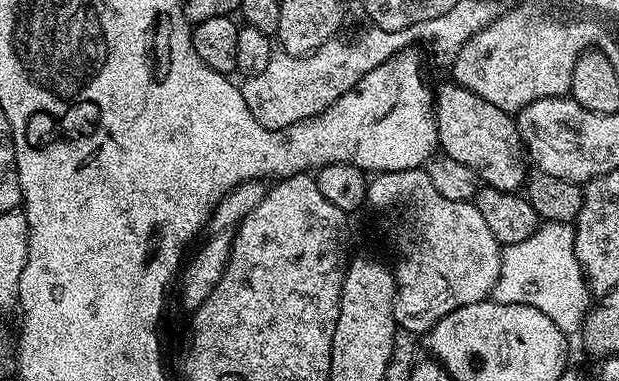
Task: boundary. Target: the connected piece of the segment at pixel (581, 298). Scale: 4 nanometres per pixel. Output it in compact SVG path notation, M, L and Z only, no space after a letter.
M545 222L531 238L508 245L501 254L501 273L493 287L492 300L496 304L535 306L535 310L547 314L566 337L576 337L590 307L591 289L573 252L574 231L574 225L569 222Z

